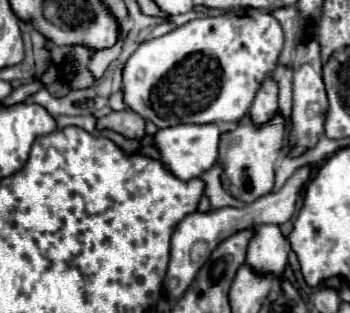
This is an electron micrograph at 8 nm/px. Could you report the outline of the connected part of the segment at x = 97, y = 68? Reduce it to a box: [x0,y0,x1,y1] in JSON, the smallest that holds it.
[89,39,123,79]

